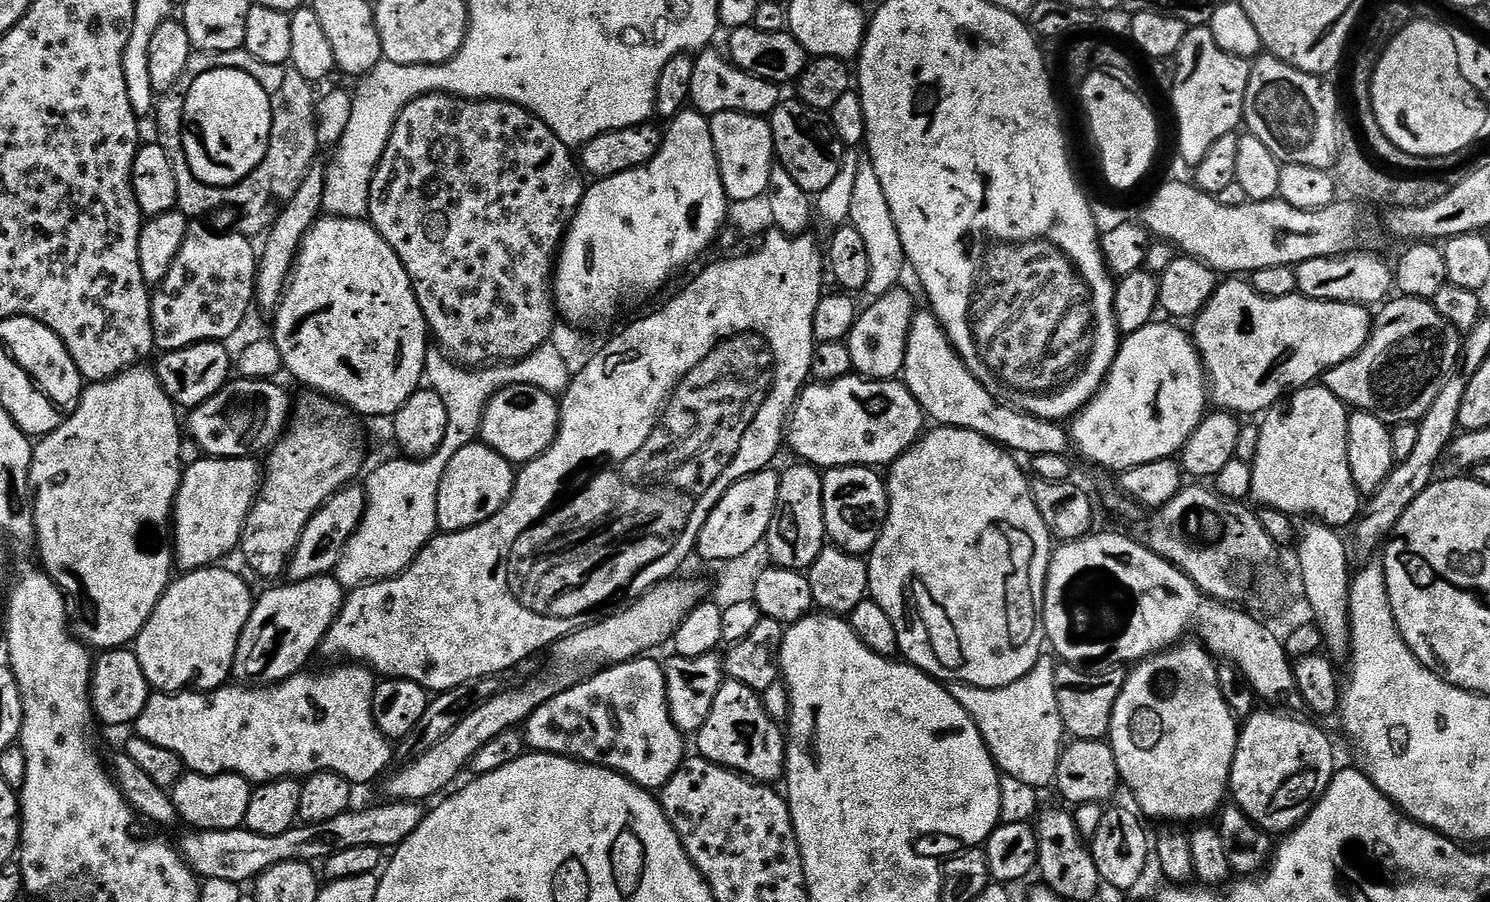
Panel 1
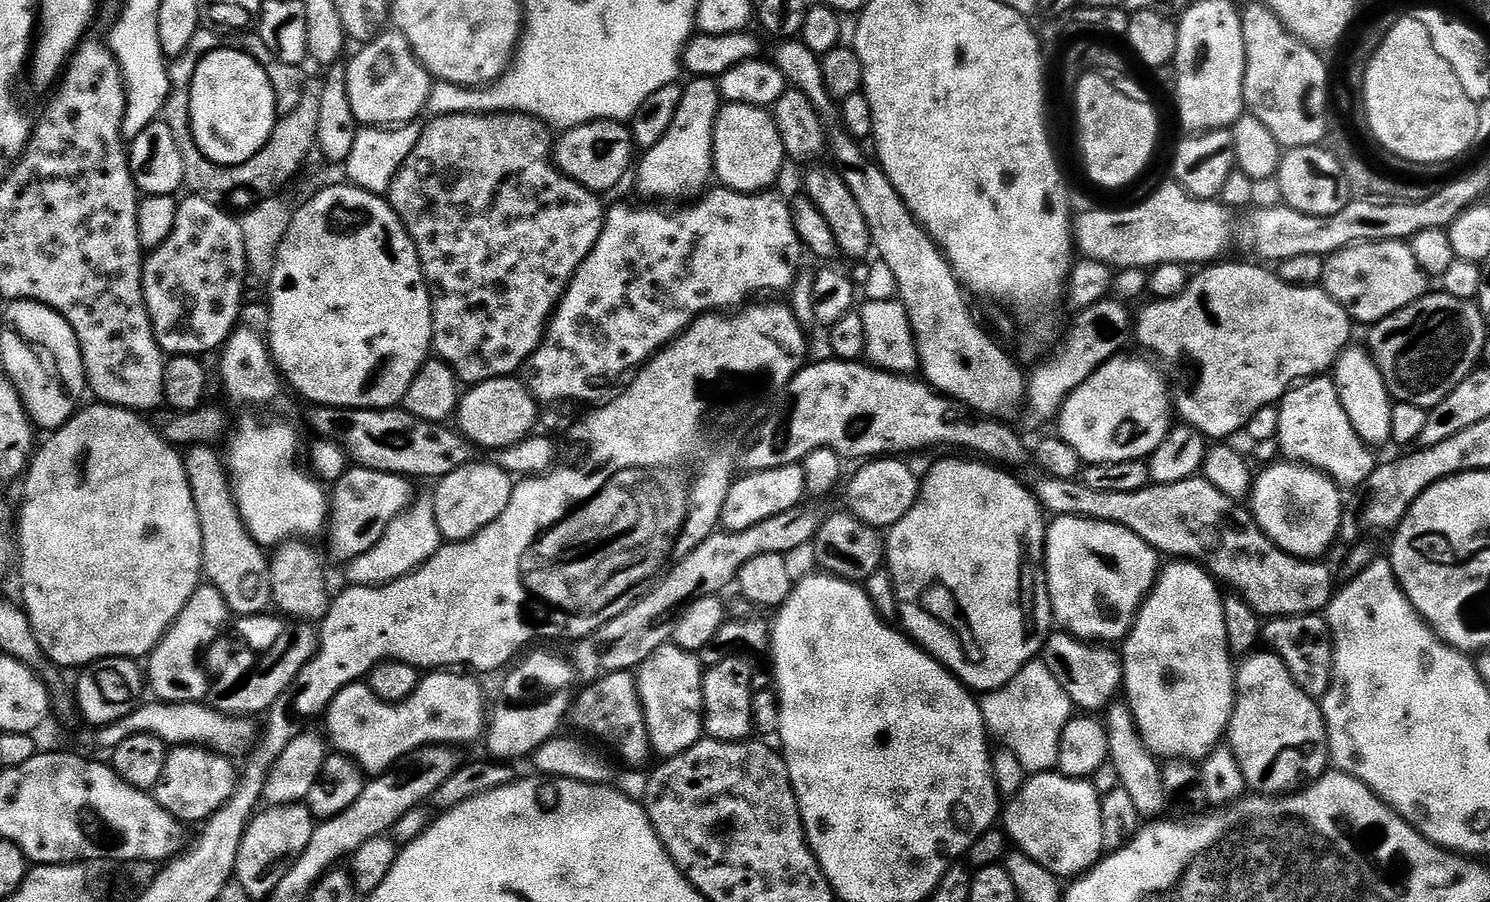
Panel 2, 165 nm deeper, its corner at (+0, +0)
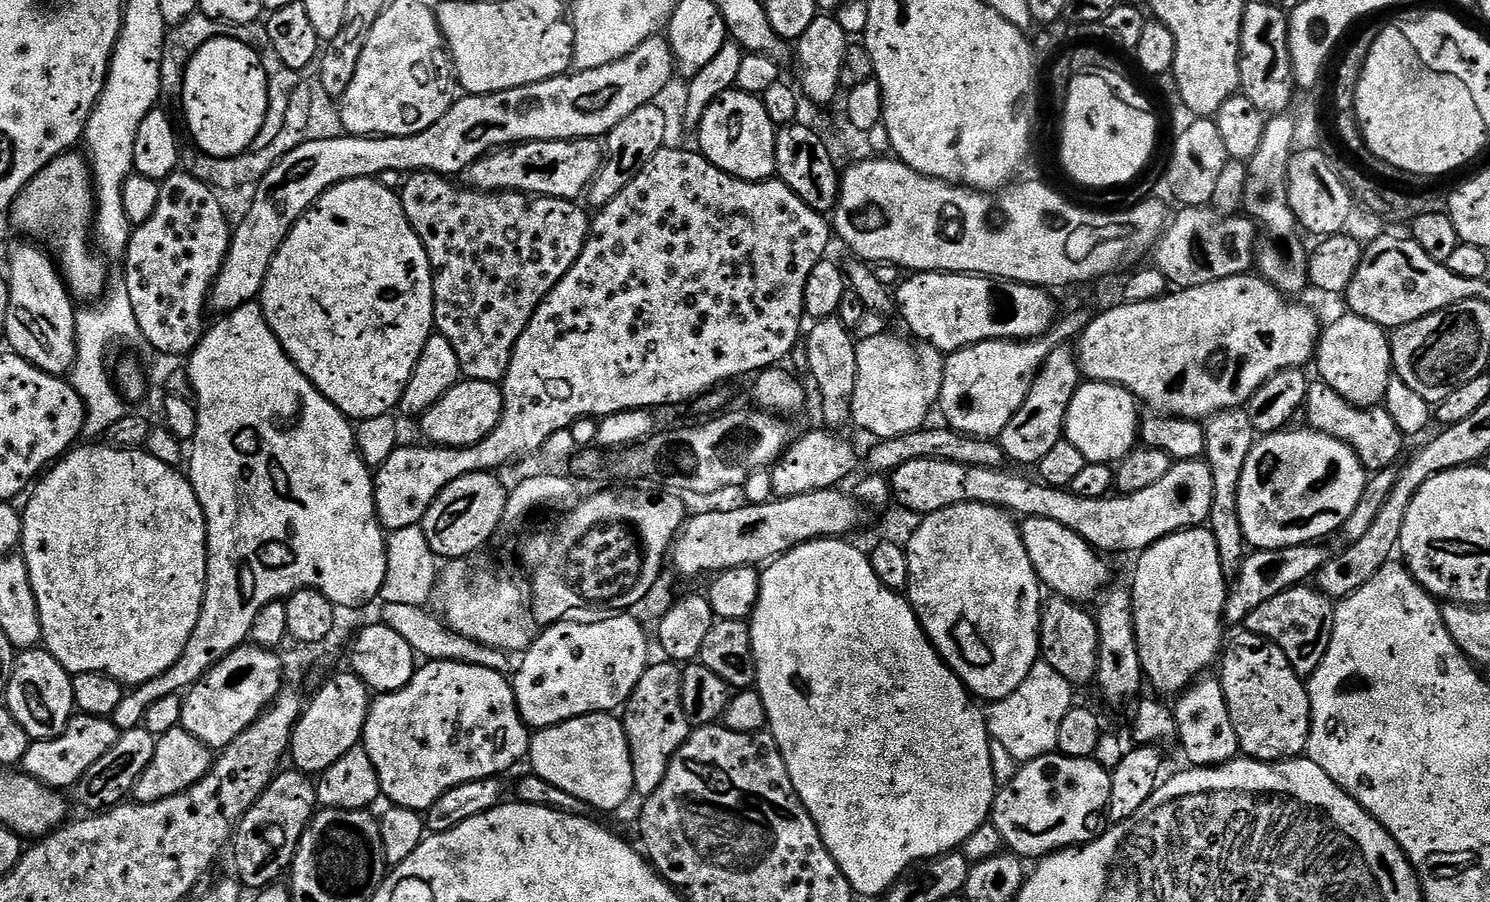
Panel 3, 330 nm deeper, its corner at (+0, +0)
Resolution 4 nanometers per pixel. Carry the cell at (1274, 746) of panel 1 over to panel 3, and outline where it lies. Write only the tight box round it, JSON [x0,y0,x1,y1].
[1218,630,1312,760]

